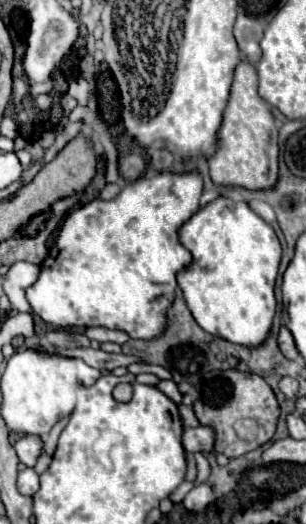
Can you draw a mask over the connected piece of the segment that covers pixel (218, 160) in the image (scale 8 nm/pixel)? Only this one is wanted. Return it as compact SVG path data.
M241 61L235 69L231 97L219 131L219 149L209 159L209 173L215 185L233 185L249 191L273 189L279 181L279 131L269 105L257 93L255 65Z

